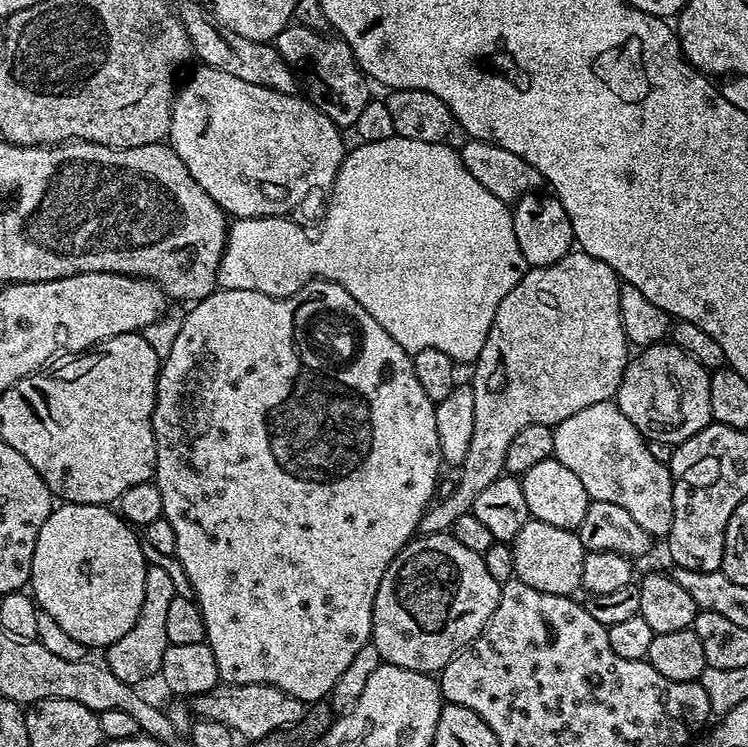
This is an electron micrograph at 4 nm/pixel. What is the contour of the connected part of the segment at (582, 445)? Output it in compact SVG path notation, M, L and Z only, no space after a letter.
M612 400L570 414L552 429L554 459L567 466L586 486L589 501L622 506L654 538L667 537L674 522L672 470L654 458L649 441Z

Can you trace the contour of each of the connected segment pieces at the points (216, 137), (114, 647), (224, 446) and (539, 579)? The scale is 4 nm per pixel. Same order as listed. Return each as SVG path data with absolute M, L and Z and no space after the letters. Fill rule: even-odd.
M196 66L172 100L167 143L182 158L190 178L210 194L229 217L282 216L297 222L319 221L346 155L341 129L303 95L278 94L254 82L242 82L222 70Z
M148 565L146 590L142 610L138 610L138 622L130 626L130 631L122 634L118 642L114 642L106 649L106 666L114 674L114 678L122 678L122 682L133 686L140 686L143 680L155 677L162 666L162 654L166 654L169 642L166 638L166 617L170 602L177 596L173 580L159 566Z
M314 279L289 296L258 294L258 290L226 290L217 287L204 300L195 301L184 316L168 356L163 357L156 379L156 405L152 429L156 439L156 474L154 482L164 503L163 519L174 526L176 558L182 564L192 587L192 595L206 622L206 643L214 650L218 674L226 684L275 684L285 690L308 687L312 698L327 697L342 678L346 666L354 662L358 650L372 639L372 611L378 594L378 582L390 562L417 535L420 519L433 503L436 479L442 469L436 404L426 398L418 377L414 375L412 357L359 302L350 298L333 280ZM320 308L334 310L338 318L346 318L358 330L358 358L320 364L308 348L304 348L304 320Z
M529 519L522 530L518 530L515 540L511 541L514 554L515 579L542 590L542 594L572 596L582 582L582 562L586 550L579 535L573 530L562 530L562 526L549 526L546 522Z

